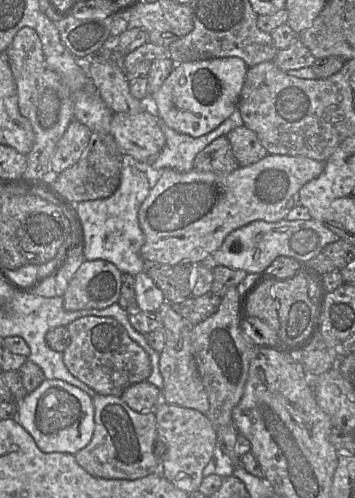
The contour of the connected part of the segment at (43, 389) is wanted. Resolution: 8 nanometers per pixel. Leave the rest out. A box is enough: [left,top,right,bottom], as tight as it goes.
[17,379,95,454]

